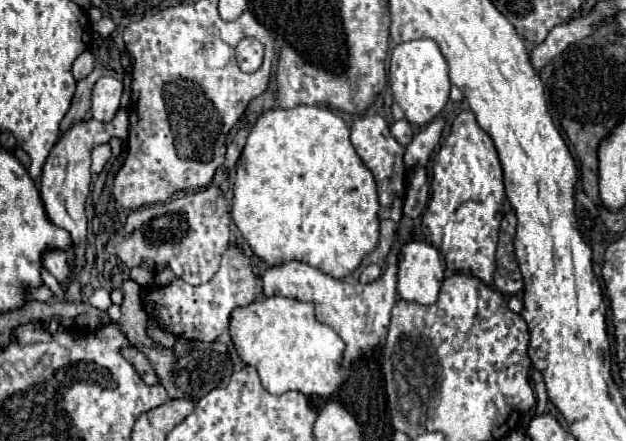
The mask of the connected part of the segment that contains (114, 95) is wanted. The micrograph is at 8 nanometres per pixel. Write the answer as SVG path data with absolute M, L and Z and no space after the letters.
M101 77L93 87L93 103L91 115L97 121L109 123L121 107L123 85L113 77Z

